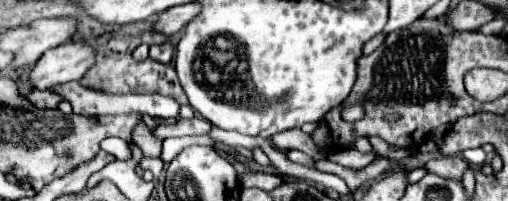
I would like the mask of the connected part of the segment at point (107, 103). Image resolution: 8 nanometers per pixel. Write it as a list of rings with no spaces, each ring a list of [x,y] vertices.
[[[66,82],[62,86],[50,88],[56,94],[62,94],[74,108],[74,114],[96,116],[96,114],[150,114],[160,118],[176,118],[178,102],[170,102],[168,98],[146,98],[142,94],[128,96],[112,96],[112,94],[96,94],[96,90],[84,90],[78,82]]]

